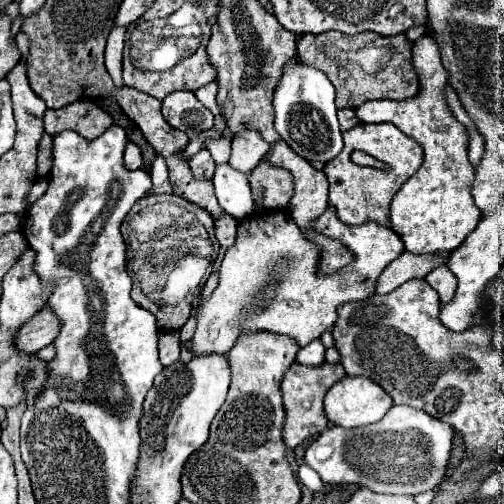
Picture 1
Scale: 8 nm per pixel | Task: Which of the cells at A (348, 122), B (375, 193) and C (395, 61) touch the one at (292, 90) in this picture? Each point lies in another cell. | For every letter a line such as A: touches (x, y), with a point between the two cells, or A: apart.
A: touches (338, 121)
B: touches (340, 150)
C: touches (324, 75)

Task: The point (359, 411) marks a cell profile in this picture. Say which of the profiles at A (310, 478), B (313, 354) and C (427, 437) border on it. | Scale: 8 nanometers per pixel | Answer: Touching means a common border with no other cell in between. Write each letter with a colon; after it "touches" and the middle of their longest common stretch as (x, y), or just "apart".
A: apart
B: apart
C: touches (365, 425)

